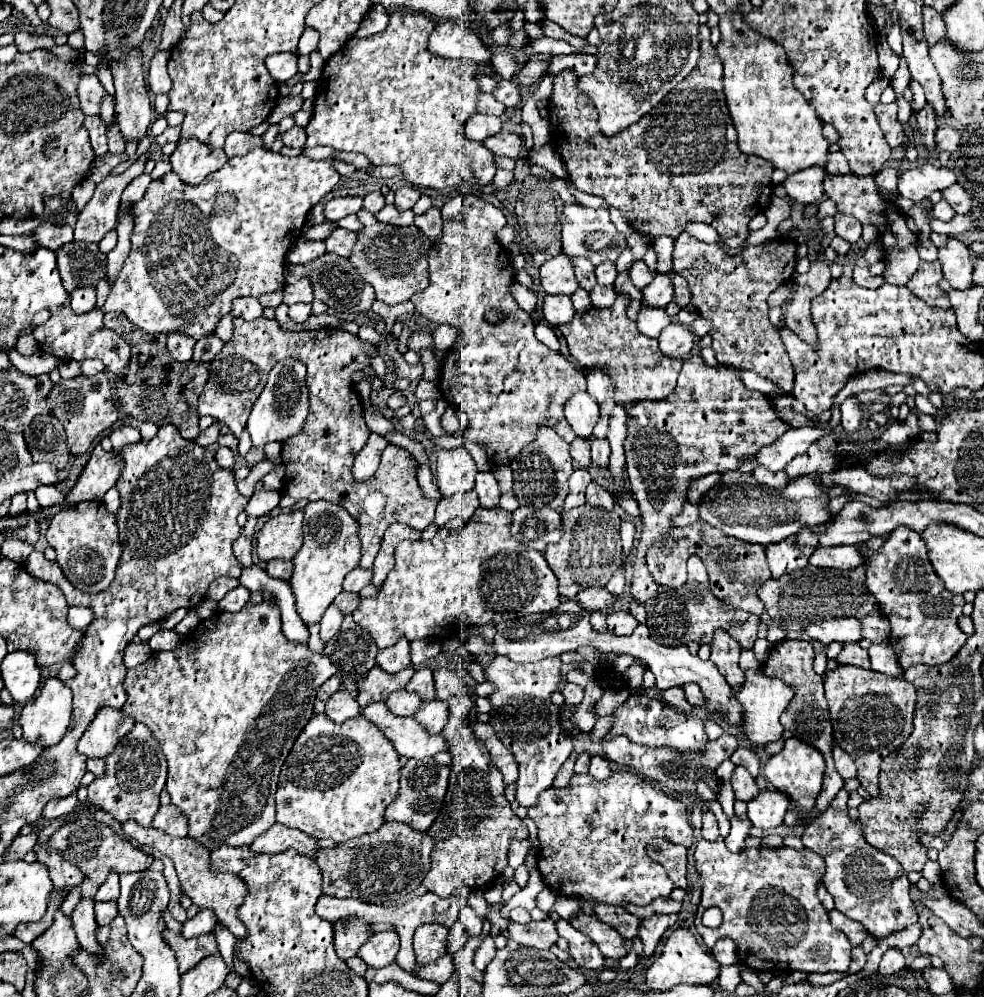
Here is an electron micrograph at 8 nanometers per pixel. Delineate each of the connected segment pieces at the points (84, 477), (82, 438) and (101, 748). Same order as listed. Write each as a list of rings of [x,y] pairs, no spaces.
[[[96,445],[76,487],[66,495],[66,505],[62,509],[70,509],[80,501],[102,501],[106,491],[116,485],[122,469],[122,457],[118,457],[114,451],[104,451],[100,445]]]
[[[98,373],[94,377],[76,377],[76,379],[60,379],[50,393],[52,415],[56,415],[68,435],[68,445],[74,455],[84,455],[92,449],[94,441],[100,433],[110,429],[118,419],[118,409],[112,399],[112,387],[106,373]]]
[[[108,705],[100,707],[90,727],[78,741],[78,751],[86,757],[108,757],[114,745],[134,727],[134,719],[124,715],[120,709]]]

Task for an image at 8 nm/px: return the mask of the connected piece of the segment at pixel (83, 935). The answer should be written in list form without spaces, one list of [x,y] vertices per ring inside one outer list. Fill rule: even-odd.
[[[80,899],[80,903],[72,911],[72,923],[74,923],[74,931],[76,931],[80,947],[84,947],[90,953],[102,955],[102,949],[96,943],[96,935],[94,935],[98,929],[98,923],[94,919],[94,901],[92,899]]]

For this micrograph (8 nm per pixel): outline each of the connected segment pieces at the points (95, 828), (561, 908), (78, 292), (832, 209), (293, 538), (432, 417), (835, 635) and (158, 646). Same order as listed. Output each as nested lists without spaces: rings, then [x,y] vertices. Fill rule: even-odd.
[[[80,819],[80,821],[62,825],[60,829],[54,831],[54,835],[50,837],[48,843],[58,847],[58,851],[62,855],[66,855],[66,861],[70,861],[72,865],[78,865],[78,869],[94,885],[102,885],[112,871],[116,871],[118,875],[146,871],[146,869],[150,869],[150,865],[154,861],[152,855],[146,855],[142,849],[134,847],[126,837],[120,837],[108,825],[102,825],[94,819]]]
[[[558,897],[552,907],[552,911],[566,921],[568,921],[568,917],[572,917],[572,913],[576,913],[576,909],[578,909],[578,903],[574,897]]]
[[[78,287],[70,297],[74,313],[88,313],[96,305],[96,287]]]
[[[824,199],[820,205],[818,205],[818,215],[816,215],[816,219],[818,221],[822,221],[824,217],[834,217],[836,215],[836,203],[832,201],[832,199]]]
[[[302,509],[272,515],[256,533],[256,553],[260,561],[296,557],[302,543]]]
[[[439,398],[437,399],[436,409],[422,416],[426,428],[435,437],[440,437],[447,434],[440,425],[440,419],[442,414],[446,410],[446,407],[448,407],[448,402],[445,401],[443,398]]]
[[[830,619],[822,621],[816,625],[808,625],[806,635],[812,641],[820,641],[824,645],[838,641],[838,643],[848,643],[848,641],[860,641],[860,629],[858,629],[858,619]]]
[[[158,631],[148,641],[152,651],[170,651],[170,649],[176,649],[180,643],[182,643],[182,639],[180,639],[180,635],[176,631]]]

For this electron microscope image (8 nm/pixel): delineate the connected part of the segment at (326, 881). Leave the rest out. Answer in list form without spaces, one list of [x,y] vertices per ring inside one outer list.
[[[384,823],[376,833],[360,835],[336,849],[322,849],[316,863],[322,871],[322,891],[332,897],[356,897],[364,903],[384,905],[396,901],[420,887],[430,871],[434,839],[404,823]]]

